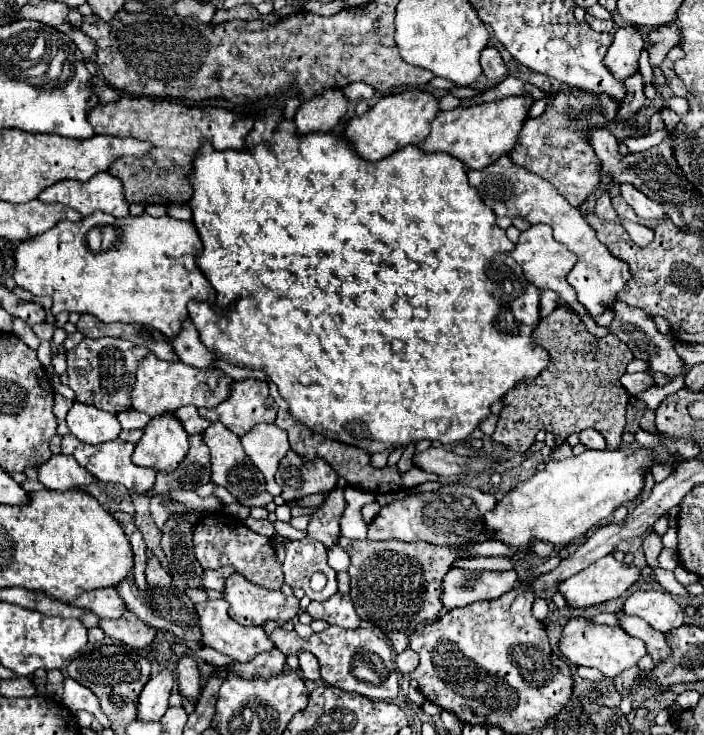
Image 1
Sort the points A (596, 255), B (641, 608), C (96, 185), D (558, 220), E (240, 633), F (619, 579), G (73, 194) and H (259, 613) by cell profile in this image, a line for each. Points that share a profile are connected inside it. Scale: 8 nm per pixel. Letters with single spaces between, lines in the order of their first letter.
A D
B
C G
E
F
H

